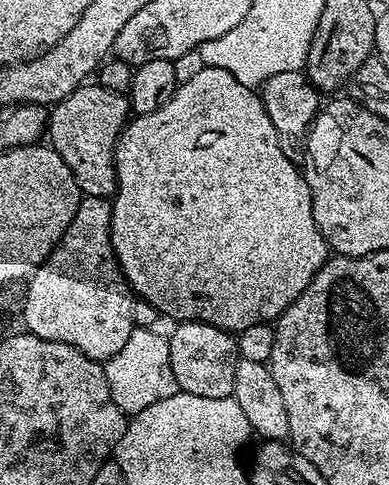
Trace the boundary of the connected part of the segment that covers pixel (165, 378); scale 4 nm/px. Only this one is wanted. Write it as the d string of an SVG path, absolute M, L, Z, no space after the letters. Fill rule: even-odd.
M133 329L130 340L126 340L126 344L122 344L122 348L118 348L103 367L114 404L118 404L126 416L142 412L142 408L150 408L150 404L158 404L158 400L166 400L166 396L174 392L170 344L167 337L156 330Z

